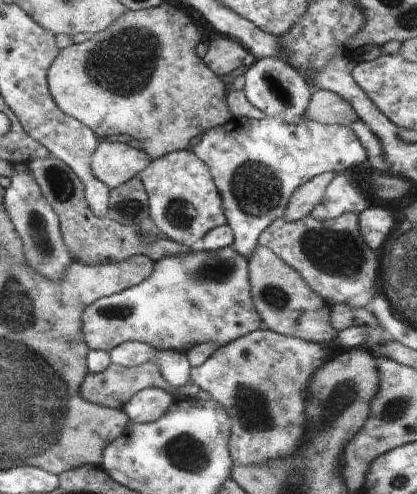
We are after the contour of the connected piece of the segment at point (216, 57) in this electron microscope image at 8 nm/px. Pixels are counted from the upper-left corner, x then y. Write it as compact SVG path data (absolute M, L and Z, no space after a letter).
M226 36L211 41L206 55L201 60L204 65L208 66L208 69L214 67L214 73L220 76L228 75L243 65L242 61L246 55L248 55L246 47L237 40Z

